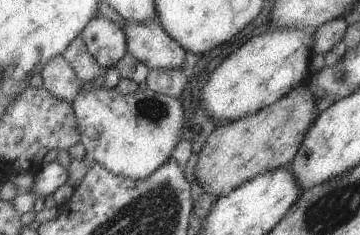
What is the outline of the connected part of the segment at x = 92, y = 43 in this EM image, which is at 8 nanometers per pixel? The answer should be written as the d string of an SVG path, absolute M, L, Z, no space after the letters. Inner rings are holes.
M98 16L87 21L79 37L88 55L105 68L115 66L127 51L123 29L117 23Z

